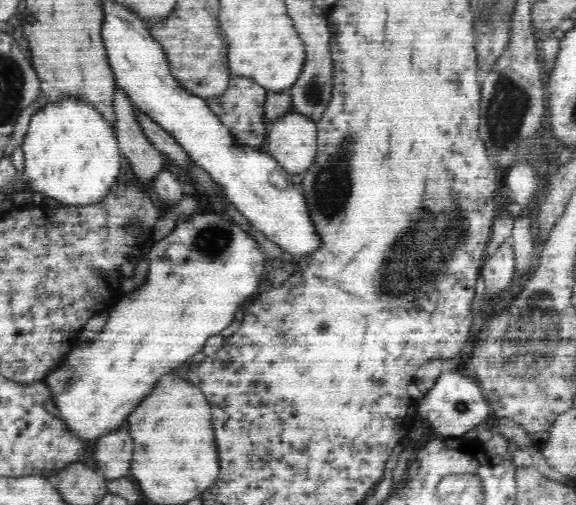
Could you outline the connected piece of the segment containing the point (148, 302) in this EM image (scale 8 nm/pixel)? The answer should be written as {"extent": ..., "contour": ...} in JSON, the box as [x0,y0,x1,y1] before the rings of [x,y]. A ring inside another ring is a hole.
{"extent":[43,213,265,441],"contour":[[[219,213],[195,214],[190,220],[178,223],[168,236],[154,242],[147,252],[149,273],[146,282],[141,288],[128,287],[122,300],[109,311],[109,320],[95,340],[87,346],[74,346],[59,368],[43,380],[52,392],[56,416],[65,423],[66,429],[81,440],[95,441],[103,434],[124,426],[129,414],[141,405],[163,374],[179,368],[187,358],[203,350],[209,336],[219,334],[233,322],[235,310],[257,290],[265,264],[263,254],[247,231],[243,231],[230,217]],[[171,244],[185,244],[189,248],[191,254],[183,266],[174,265],[167,255]]]}

